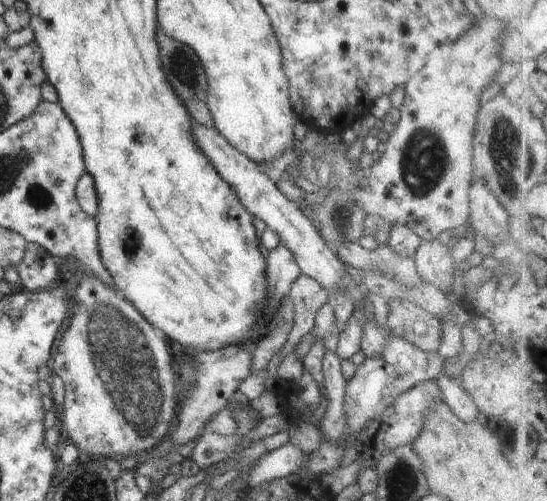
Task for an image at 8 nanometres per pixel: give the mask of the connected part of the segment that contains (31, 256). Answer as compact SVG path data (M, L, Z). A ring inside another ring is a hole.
M28 244L16 271L20 275L21 289L28 292L46 290L62 279L55 257L39 245Z

